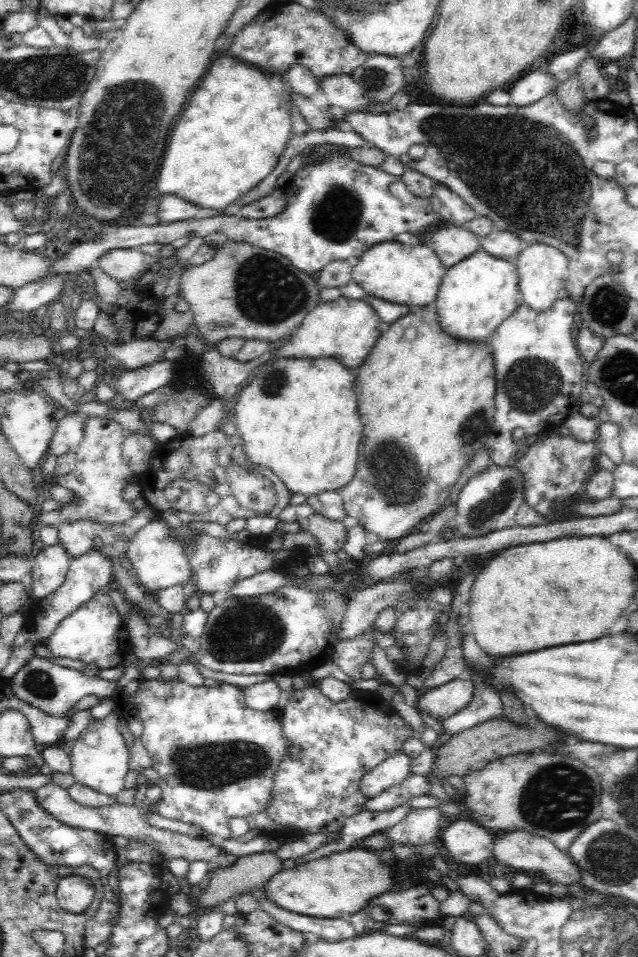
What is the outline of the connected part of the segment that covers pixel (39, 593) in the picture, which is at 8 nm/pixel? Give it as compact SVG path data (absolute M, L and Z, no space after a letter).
M59 543L54 546L43 546L34 558L32 573L28 583L32 587L32 597L41 599L54 592L66 578L72 562Z

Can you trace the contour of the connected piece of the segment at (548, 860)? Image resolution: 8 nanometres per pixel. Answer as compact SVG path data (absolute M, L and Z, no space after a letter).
M512 830L498 836L492 841L491 856L498 862L508 865L516 872L537 872L545 876L548 883L560 883L567 886L574 881L579 881L579 870L575 867L574 861L566 855L566 852L561 851L552 841L535 836L530 832L521 830Z

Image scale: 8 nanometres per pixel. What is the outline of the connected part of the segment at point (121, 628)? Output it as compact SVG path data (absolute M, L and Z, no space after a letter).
M100 593L84 605L62 620L56 631L44 640L44 644L52 651L53 656L82 660L86 664L94 662L99 670L123 664L124 657L131 649L129 631L113 608L110 597Z

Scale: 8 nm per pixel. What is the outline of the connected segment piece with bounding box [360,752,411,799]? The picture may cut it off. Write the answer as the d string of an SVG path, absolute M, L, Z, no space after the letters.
M404 752L386 758L367 772L362 778L362 792L366 797L374 798L383 792L386 792L392 786L400 784L410 773L410 757Z

